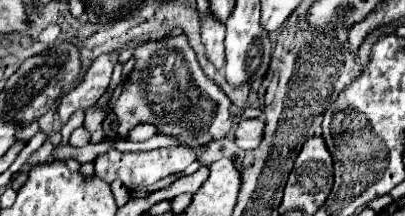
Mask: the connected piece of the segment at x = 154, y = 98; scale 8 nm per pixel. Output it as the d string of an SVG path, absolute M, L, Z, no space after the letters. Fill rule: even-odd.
M184 34L142 42L134 48L132 56L136 60L132 68L134 72L130 72L130 78L124 82L122 92L114 104L114 114L120 122L120 138L128 138L130 130L138 124L152 124L160 134L174 136L182 146L190 148L196 148L196 128L200 144L208 144L228 134L236 120L236 116L230 114L232 102L204 74Z

